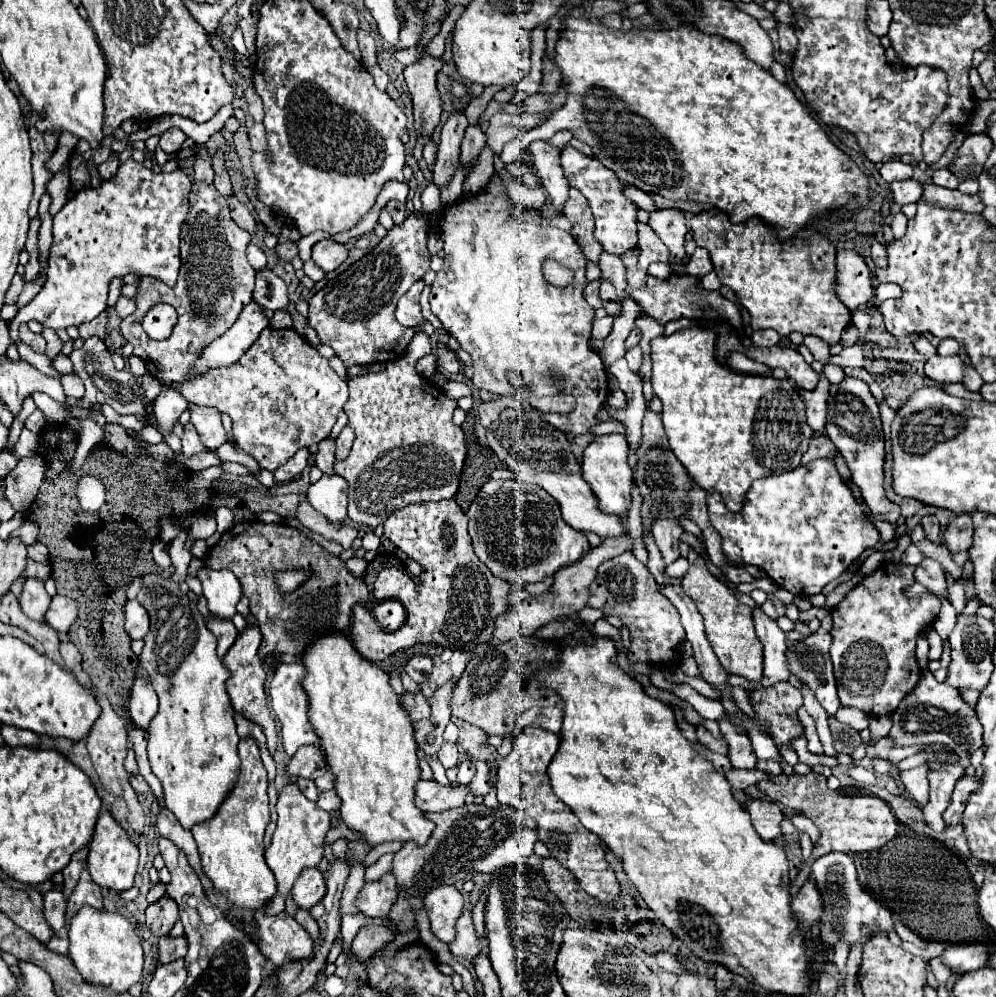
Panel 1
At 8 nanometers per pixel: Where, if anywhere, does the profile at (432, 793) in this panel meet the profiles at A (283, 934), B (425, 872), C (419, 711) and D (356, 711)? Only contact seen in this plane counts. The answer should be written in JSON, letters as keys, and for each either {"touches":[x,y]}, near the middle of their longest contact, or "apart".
{"A":"apart","B":{"touches":[445,809]},"C":"apart","D":{"touches":[414,799]}}

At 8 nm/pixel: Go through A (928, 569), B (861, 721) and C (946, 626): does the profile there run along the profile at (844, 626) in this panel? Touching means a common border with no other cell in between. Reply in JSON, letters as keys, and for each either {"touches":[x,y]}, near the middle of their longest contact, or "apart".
{"A":{"touches":[913,573]},"B":{"touches":[856,708]},"C":{"touches":[939,612]}}

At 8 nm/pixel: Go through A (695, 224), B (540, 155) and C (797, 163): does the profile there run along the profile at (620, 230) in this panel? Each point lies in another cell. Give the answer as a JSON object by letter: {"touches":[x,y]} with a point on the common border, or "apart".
{"A":"apart","B":{"touches":[563,171]},"C":{"touches":[610,169]}}

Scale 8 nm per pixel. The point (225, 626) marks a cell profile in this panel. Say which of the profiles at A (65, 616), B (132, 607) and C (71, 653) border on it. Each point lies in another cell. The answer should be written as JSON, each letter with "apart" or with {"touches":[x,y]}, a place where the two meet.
{"A":"apart","B":"apart","C":"apart"}

